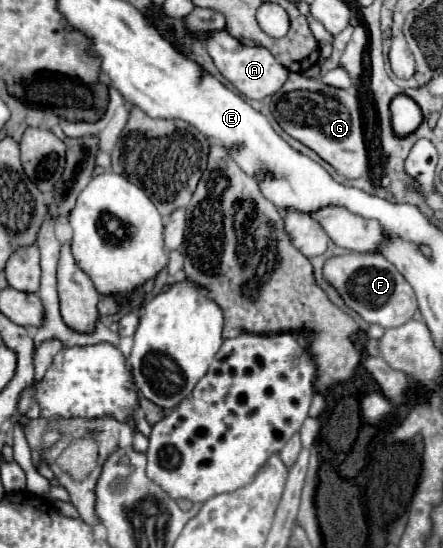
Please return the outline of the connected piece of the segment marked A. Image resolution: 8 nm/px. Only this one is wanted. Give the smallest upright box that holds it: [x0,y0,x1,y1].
[206,31,288,99]

